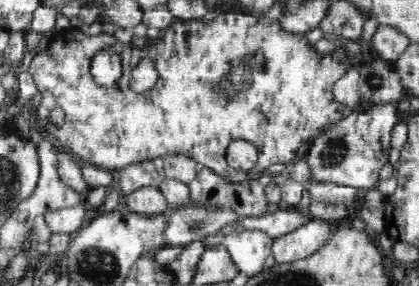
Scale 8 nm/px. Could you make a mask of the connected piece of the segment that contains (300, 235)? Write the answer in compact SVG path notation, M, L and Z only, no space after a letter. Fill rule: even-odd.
M307 219L295 230L274 238L272 256L276 264L295 262L317 252L332 235L328 220Z

